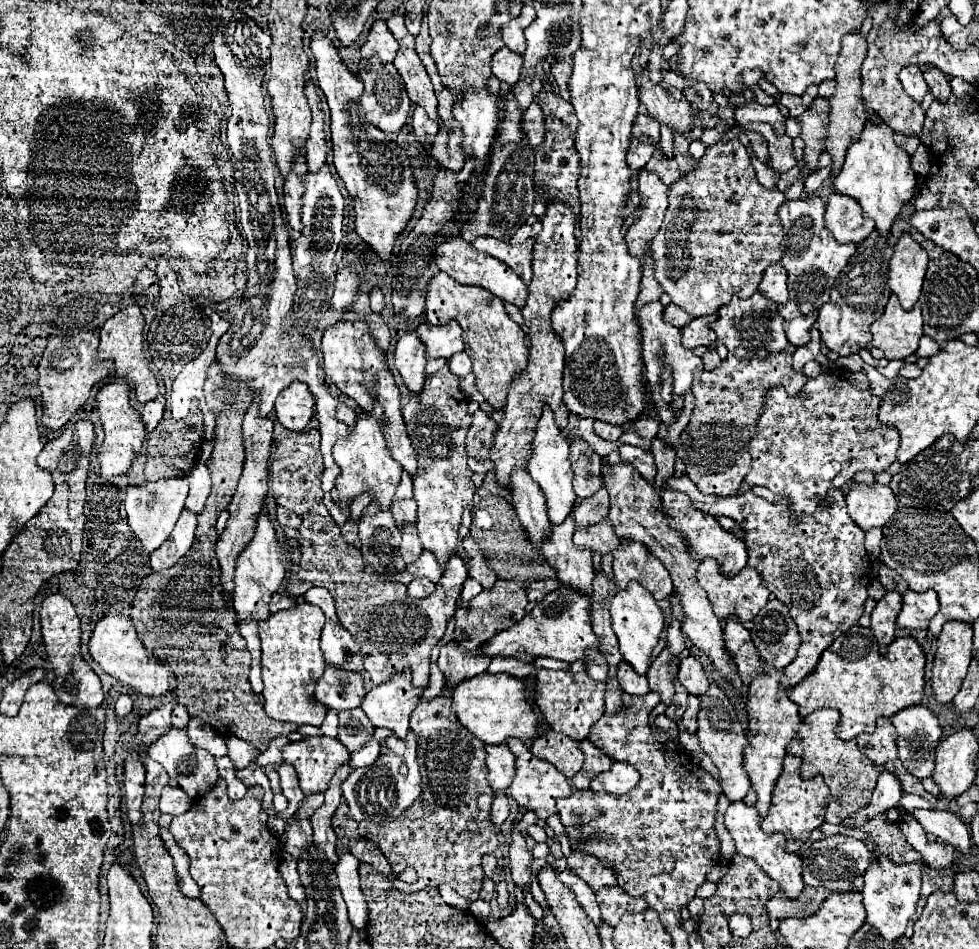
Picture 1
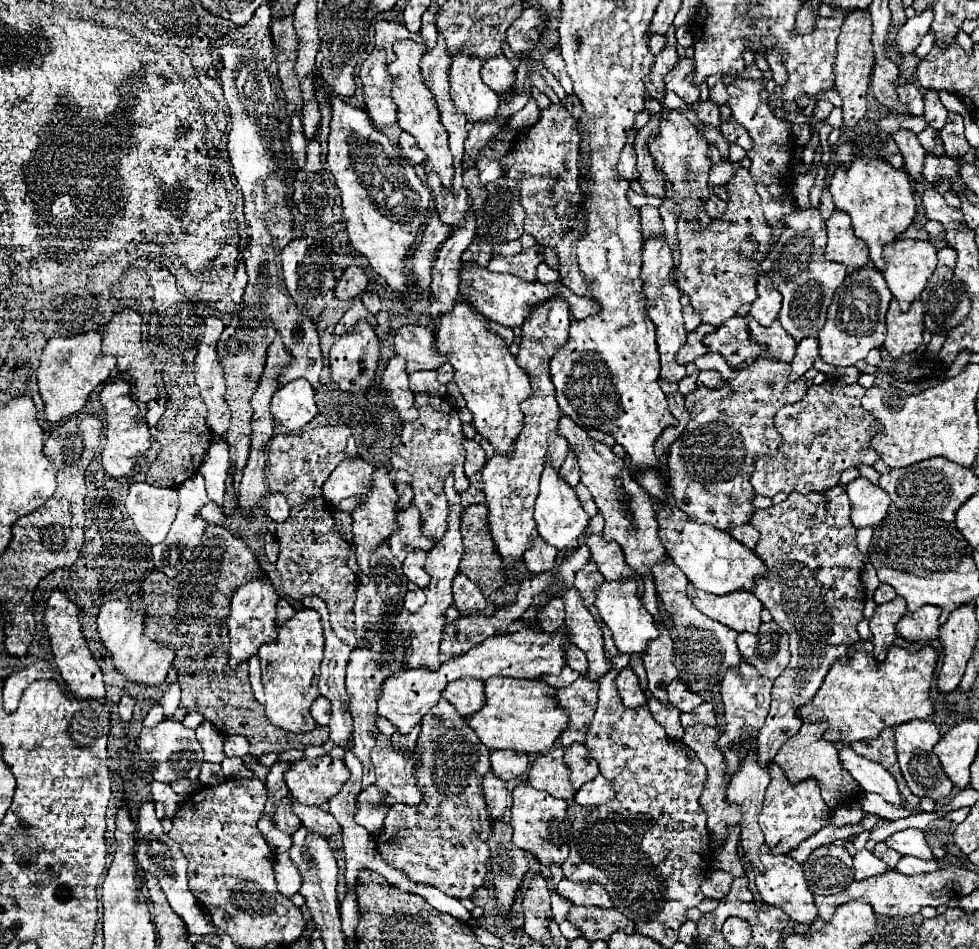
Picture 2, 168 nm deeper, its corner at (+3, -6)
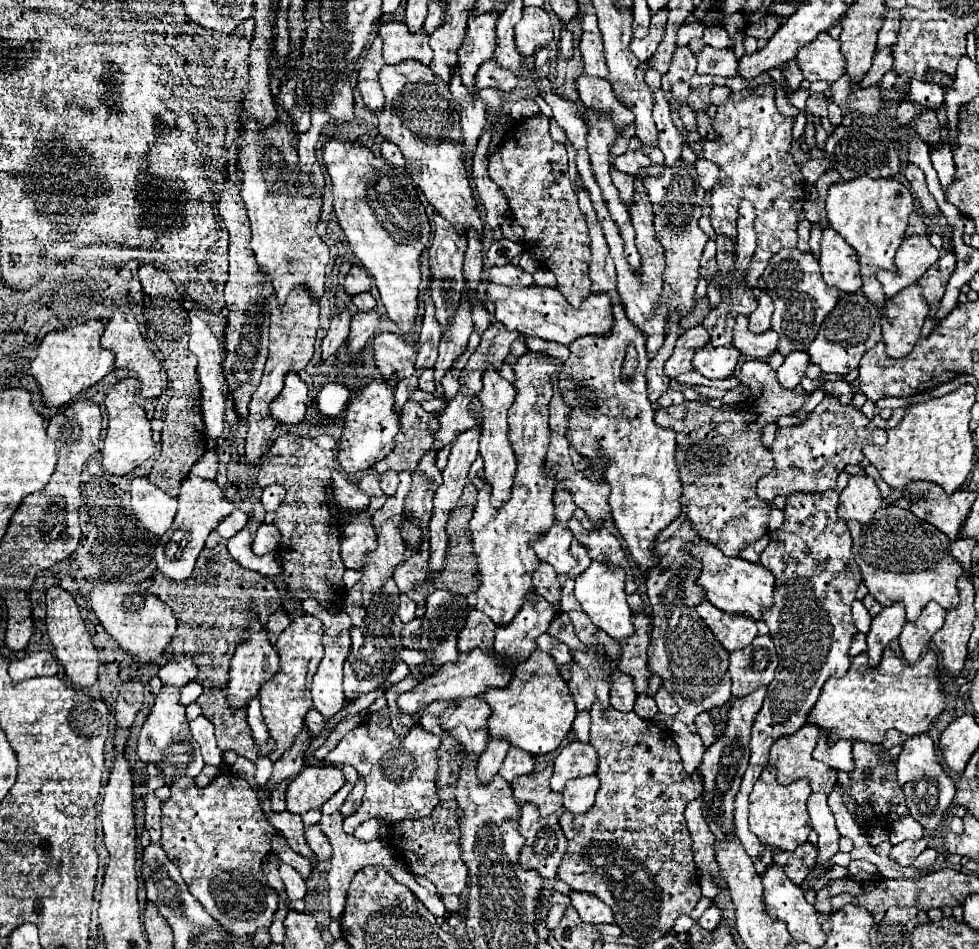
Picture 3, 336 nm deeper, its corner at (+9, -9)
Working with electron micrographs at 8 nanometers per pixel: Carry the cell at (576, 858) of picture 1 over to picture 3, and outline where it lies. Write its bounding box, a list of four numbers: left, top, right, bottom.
[569,891,615,925]

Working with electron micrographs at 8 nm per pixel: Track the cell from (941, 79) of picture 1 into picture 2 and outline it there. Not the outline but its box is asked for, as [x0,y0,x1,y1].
[925,90,947,130]

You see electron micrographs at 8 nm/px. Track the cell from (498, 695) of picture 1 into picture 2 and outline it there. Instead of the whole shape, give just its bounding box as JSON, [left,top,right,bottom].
[465,678,569,754]

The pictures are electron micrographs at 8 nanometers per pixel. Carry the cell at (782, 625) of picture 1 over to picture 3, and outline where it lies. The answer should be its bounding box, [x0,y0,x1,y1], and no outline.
[729,635,777,697]

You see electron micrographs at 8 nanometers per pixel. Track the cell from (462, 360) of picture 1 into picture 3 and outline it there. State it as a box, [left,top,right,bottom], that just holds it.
[419,369,435,393]

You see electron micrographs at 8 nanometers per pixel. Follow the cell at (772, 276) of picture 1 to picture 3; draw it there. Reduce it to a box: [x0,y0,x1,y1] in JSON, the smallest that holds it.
[749,291,773,333]

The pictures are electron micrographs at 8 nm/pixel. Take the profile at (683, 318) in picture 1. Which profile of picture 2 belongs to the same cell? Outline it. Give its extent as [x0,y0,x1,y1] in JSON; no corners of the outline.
[683,306,701,332]

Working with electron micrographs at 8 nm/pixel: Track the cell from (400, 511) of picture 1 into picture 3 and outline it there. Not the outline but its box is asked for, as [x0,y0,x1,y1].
[379,471,399,497]

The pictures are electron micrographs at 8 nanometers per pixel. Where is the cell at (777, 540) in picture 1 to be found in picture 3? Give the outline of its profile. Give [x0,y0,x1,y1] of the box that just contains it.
[735,489,861,875]

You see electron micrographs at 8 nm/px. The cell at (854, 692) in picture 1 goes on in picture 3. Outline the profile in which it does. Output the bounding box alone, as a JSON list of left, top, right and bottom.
[809,647,945,743]

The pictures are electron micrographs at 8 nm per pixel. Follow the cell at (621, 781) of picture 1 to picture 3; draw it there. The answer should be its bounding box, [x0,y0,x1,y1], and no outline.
[563,775,599,813]

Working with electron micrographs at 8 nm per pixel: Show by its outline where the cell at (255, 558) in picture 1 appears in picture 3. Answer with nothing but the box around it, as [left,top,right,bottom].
[227,619,281,709]

